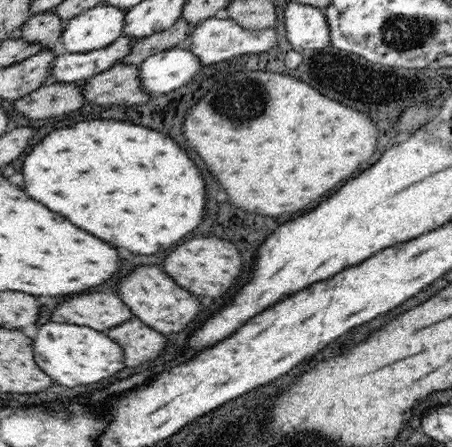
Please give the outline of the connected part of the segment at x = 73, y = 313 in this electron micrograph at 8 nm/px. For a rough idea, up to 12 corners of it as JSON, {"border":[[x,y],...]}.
{"border":[[116,294],[60,304],[52,322],[108,330],[132,318]]}

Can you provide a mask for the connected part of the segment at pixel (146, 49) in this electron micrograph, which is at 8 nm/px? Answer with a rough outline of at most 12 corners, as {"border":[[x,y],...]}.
{"border":[[193,25],[170,28],[130,41],[118,62],[139,65],[188,38]]}

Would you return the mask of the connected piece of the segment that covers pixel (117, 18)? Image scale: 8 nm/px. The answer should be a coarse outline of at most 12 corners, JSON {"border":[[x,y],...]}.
{"border":[[96,5],[63,23],[67,53],[110,46],[126,10]]}

